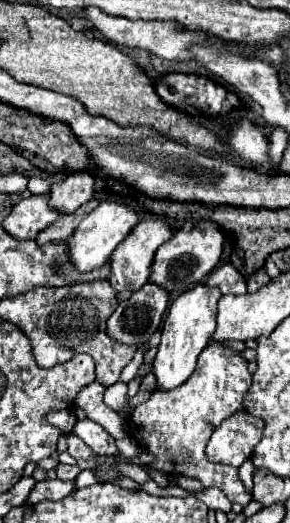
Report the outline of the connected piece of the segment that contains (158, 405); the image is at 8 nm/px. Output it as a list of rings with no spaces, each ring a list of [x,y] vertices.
[[[210,343],[198,357],[198,365],[190,379],[182,387],[170,391],[154,391],[150,399],[136,407],[136,435],[140,437],[142,449],[154,455],[152,463],[144,467],[162,471],[166,475],[186,475],[198,479],[204,487],[218,487],[232,503],[248,505],[252,501],[250,491],[238,477],[238,469],[220,463],[210,463],[206,459],[206,443],[214,433],[214,427],[222,419],[244,411],[242,403],[250,391],[252,375],[246,367],[246,359],[232,349],[220,347],[220,343]]]

